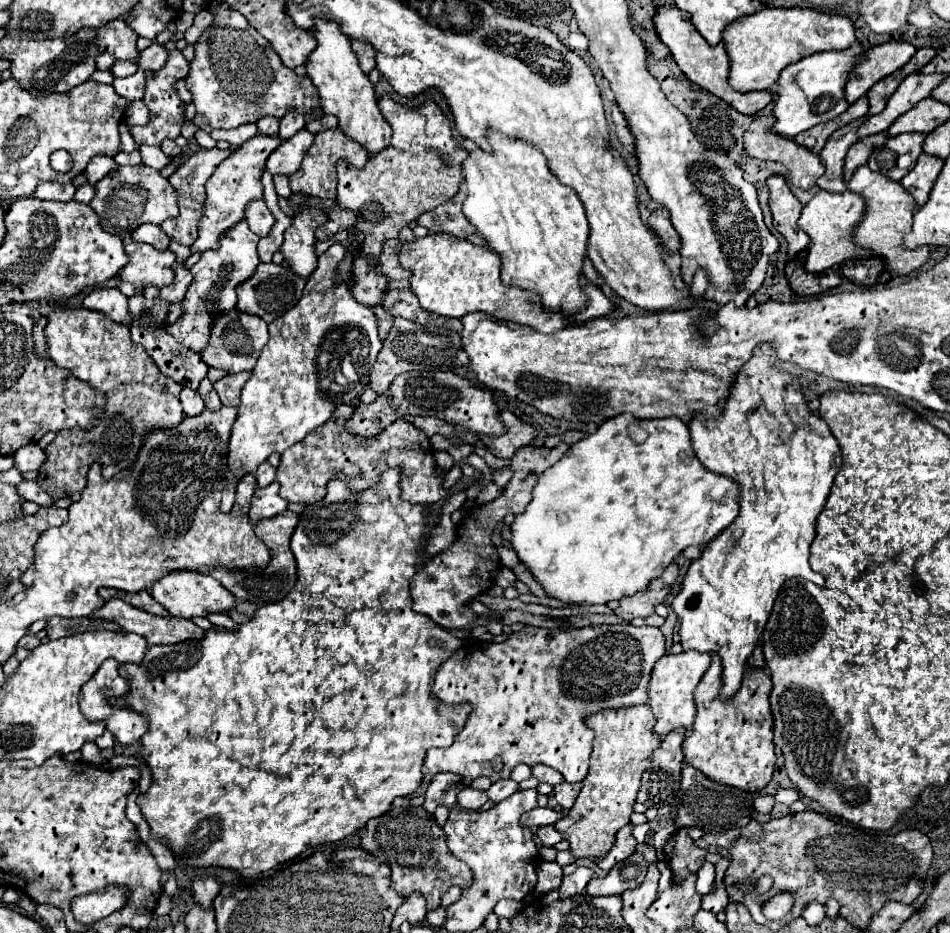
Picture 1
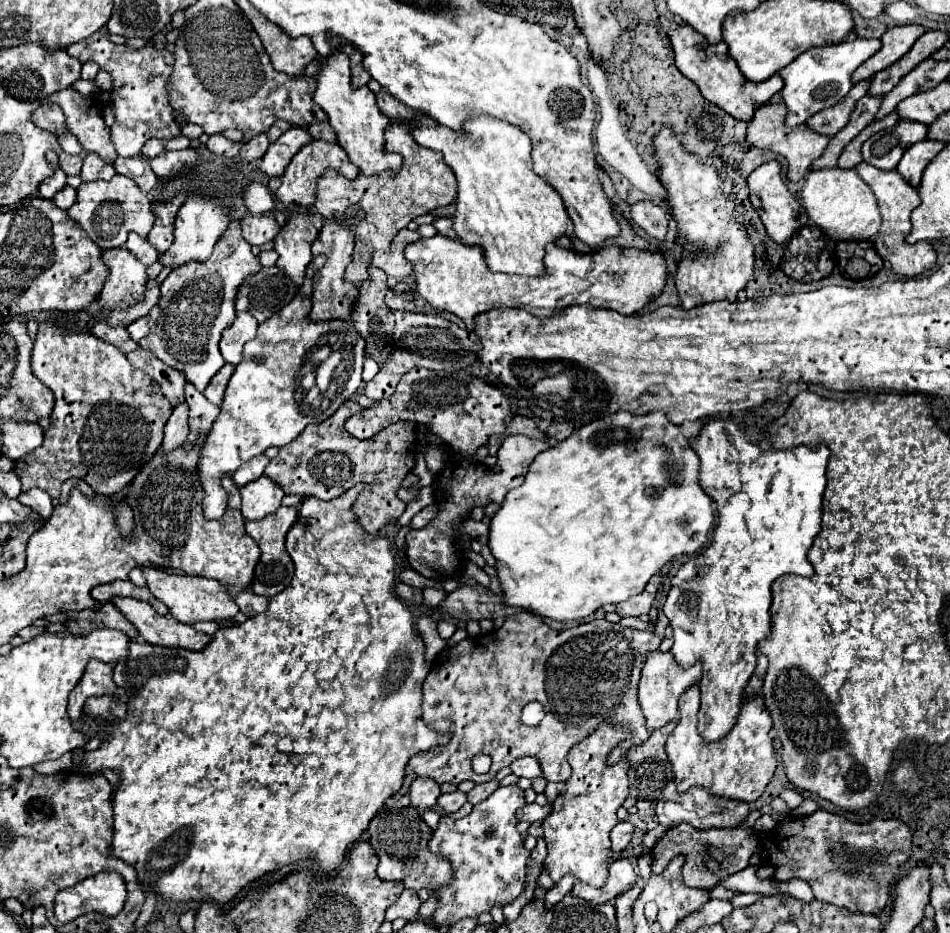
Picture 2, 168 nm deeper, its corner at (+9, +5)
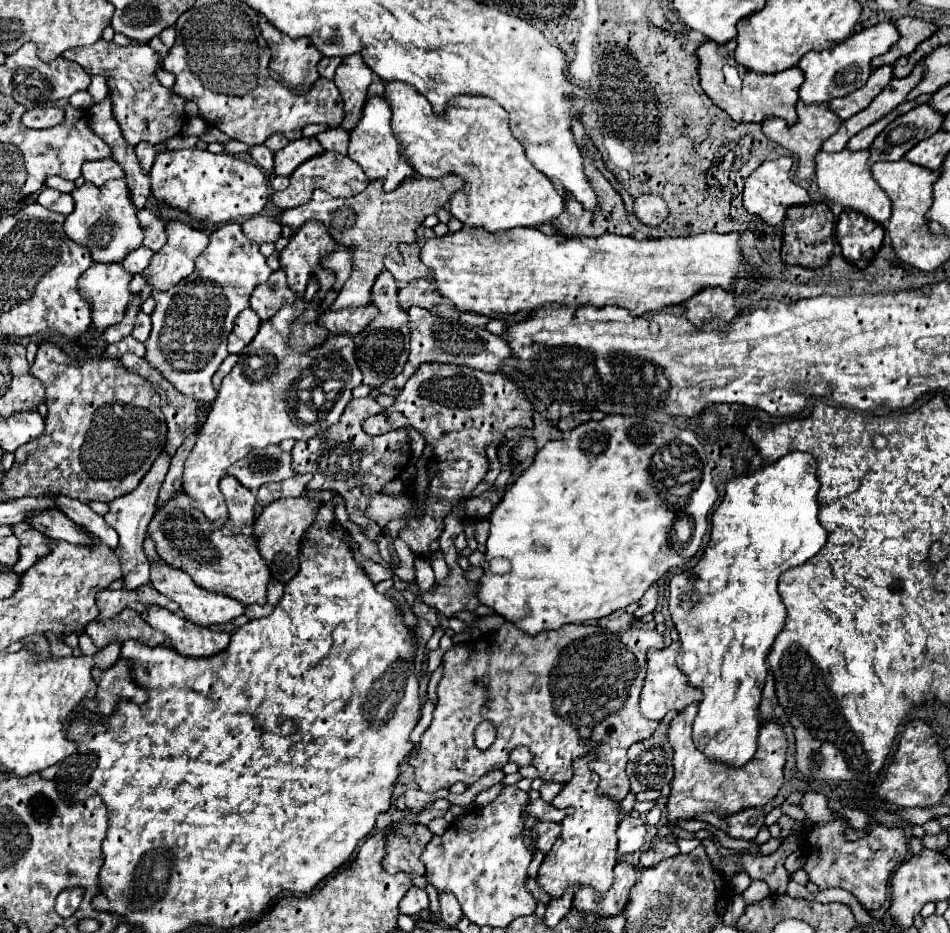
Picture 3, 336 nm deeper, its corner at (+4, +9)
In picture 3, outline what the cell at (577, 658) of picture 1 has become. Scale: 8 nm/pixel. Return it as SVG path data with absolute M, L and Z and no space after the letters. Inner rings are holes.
M505 621L503 627L495 633L487 633L485 639L483 635L475 641L469 641L469 643L457 643L453 645L445 657L443 657L443 677L437 685L437 703L435 703L435 711L433 711L433 721L429 725L429 729L423 733L421 741L419 741L419 747L417 747L417 755L409 759L409 763L413 765L413 773L415 773L415 781L417 785L427 791L427 793L435 793L437 789L441 787L451 787L453 783L457 781L463 781L467 785L475 783L481 775L485 775L487 771L491 769L501 769L507 761L509 761L509 755L515 747L519 745L527 745L529 751L535 755L533 759L533 765L537 767L539 771L539 777L543 781L557 781L557 783L567 783L571 777L573 777L573 771L571 771L571 761L579 755L585 755L589 751L596 750L594 762L590 764L591 770L599 775L600 782L597 792L599 795L607 795L613 797L615 801L623 801L623 797L629 793L629 777L625 775L625 765L627 765L627 749L637 743L637 741L643 741L647 737L651 737L651 733L655 731L655 727L659 723L655 721L649 721L645 719L641 713L639 713L639 695L641 695L641 687L643 687L643 681L645 681L645 667L647 667L647 649L663 649L663 635L655 629L651 631L645 631L645 629L627 629L627 631L609 631L609 629L603 629L599 625L563 625L559 629L551 629L551 631L541 631L537 635L529 635L525 631L521 631L515 623L511 621ZM481 721L491 721L495 727L497 727L497 739L495 743L487 749L487 751L479 751L475 747L475 729Z

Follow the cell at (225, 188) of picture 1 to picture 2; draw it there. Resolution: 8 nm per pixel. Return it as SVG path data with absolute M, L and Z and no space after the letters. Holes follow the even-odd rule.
M208 195L188 197L174 221L174 243L166 253L160 255L158 261L170 269L176 269L188 261L206 261L212 255L212 247L216 239L226 231L228 223L230 223L228 209L222 207L214 197L208 197Z

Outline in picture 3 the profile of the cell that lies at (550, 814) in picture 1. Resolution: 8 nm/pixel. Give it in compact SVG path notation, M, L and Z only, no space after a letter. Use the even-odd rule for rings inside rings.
M543 799L529 801L529 803L527 803L527 807L525 807L525 811L527 811L531 817L535 817L535 819L541 819L541 821L555 821L555 823L563 821L563 819L565 819L565 815L567 815L567 813L571 813L571 811L555 809L551 803L545 803Z

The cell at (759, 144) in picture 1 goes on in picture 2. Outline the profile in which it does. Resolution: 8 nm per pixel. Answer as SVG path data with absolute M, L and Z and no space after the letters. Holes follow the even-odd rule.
M768 103L768 105L758 107L754 119L748 123L748 143L752 143L754 147L770 149L770 151L782 155L788 161L788 179L800 181L810 171L812 161L822 155L830 137L818 135L816 131L808 131L808 127L804 127L804 125L802 127L786 127L784 119L786 119L786 105L784 103L774 103L774 105Z

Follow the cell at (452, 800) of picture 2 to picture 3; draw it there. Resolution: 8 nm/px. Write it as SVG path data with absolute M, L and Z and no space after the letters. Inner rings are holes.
M437 799L437 801L433 801L431 805L427 805L427 807L415 817L415 821L427 825L431 819L435 819L435 817L443 817L443 815L449 811L449 807L451 807L451 803L449 803L447 799Z

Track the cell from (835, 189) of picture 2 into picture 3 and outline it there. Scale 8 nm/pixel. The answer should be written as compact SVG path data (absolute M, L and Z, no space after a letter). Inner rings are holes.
M843 149L839 153L819 153L815 157L815 181L819 191L827 197L827 205L841 205L843 209L851 209L863 213L865 217L885 223L891 215L891 201L887 193L873 181L869 169L869 151L849 151Z

